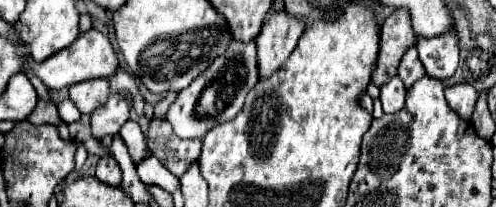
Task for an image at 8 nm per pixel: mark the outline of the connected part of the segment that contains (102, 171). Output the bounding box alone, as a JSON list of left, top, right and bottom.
[97,155,121,187]

